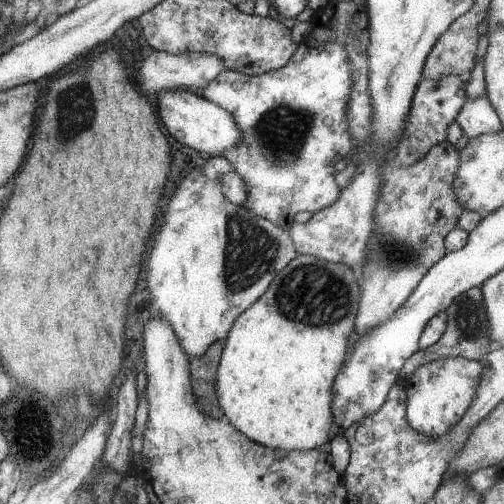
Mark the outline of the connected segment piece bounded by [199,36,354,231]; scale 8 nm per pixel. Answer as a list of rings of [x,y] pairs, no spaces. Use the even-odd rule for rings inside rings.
[[[306,36],[305,39],[298,44],[296,52],[292,55],[292,58],[288,61],[286,66],[279,68],[277,71],[270,71],[258,76],[248,76],[238,71],[222,71],[214,77],[202,90],[200,94],[211,103],[221,106],[224,110],[230,112],[236,121],[237,127],[241,132],[241,138],[250,144],[250,146],[255,147],[254,156],[224,156],[227,158],[228,162],[233,167],[244,181],[247,188],[247,197],[243,202],[242,206],[253,212],[256,216],[268,219],[274,224],[280,226],[284,230],[289,230],[291,224],[295,220],[296,214],[302,212],[303,210],[308,210],[308,212],[321,211],[331,204],[334,204],[338,197],[340,196],[341,189],[338,187],[334,177],[338,173],[334,167],[335,163],[340,162],[340,160],[351,159],[352,150],[352,135],[349,131],[349,116],[347,115],[350,93],[353,91],[353,68],[351,67],[351,62],[349,61],[348,51],[345,49],[343,44],[332,42],[320,43],[314,37]]]

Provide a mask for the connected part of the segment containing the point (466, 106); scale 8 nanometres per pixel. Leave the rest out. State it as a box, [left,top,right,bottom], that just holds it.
[455,96,503,139]

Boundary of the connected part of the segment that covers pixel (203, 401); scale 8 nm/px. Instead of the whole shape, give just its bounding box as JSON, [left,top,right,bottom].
[190,341,225,419]

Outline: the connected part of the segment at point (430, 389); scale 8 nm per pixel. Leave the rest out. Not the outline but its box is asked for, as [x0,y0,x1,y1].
[402,357,483,437]

